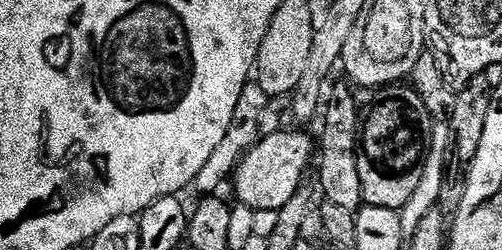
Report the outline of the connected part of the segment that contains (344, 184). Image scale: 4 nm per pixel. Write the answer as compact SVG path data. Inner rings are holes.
M337 87L327 95L323 107L325 128L319 135L319 163L321 159L321 191L324 202L339 205L339 209L347 209L354 213L361 210L365 203L363 197L363 181L359 181L359 128L363 123L363 115L357 112L357 99L345 87Z

